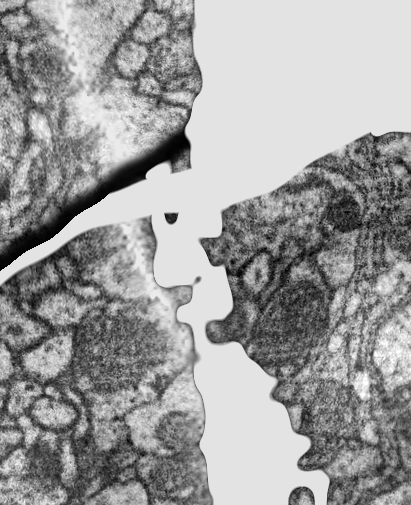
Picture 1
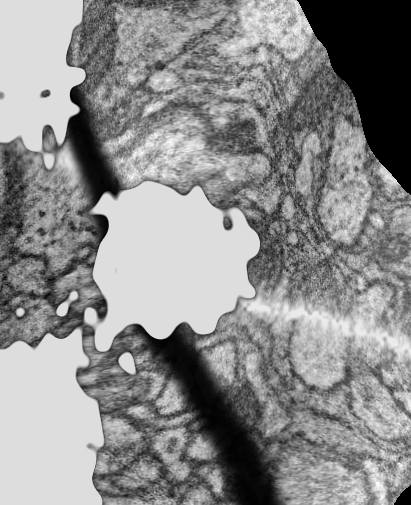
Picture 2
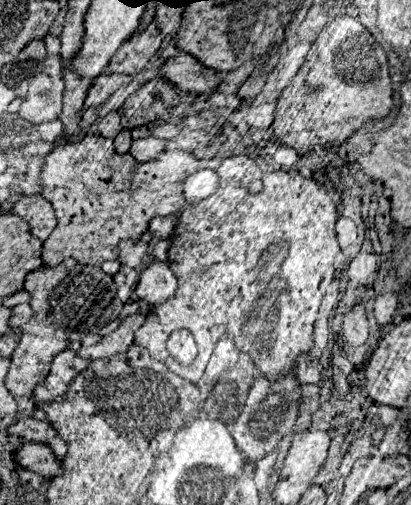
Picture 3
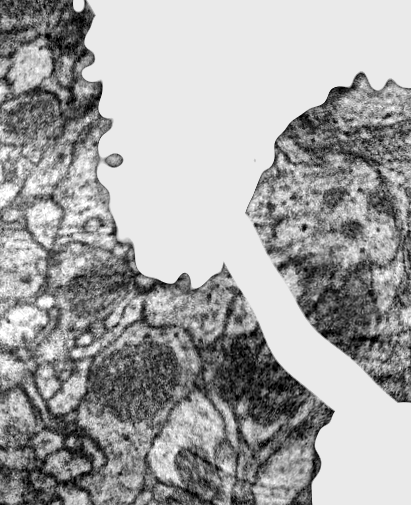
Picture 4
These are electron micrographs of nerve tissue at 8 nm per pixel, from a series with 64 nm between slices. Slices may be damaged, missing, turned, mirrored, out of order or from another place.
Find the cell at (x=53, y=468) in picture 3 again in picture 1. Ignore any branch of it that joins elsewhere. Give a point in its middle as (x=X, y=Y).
(x=54, y=415)

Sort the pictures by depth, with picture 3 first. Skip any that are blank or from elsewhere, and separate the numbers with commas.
3, 4, 2, 1

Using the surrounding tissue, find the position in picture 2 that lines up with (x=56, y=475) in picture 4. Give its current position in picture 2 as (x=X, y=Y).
(x=197, y=460)

